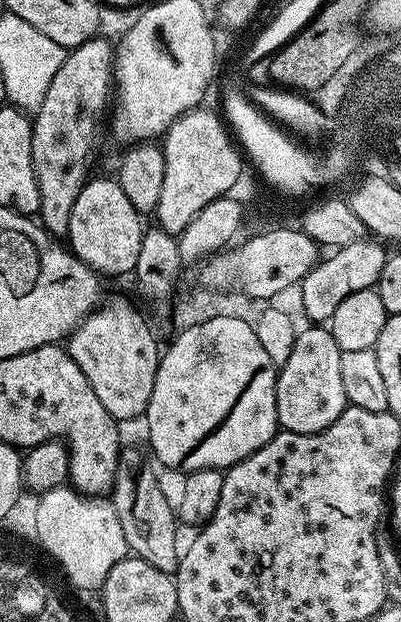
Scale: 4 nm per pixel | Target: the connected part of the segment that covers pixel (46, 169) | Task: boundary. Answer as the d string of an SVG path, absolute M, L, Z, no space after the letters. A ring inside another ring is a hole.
M96 35L64 56L61 71L57 71L57 75L53 75L53 83L49 83L49 91L45 91L45 99L41 99L41 107L34 110L31 122L31 150L39 187L37 217L43 228L56 239L63 239L67 236L69 215L73 211L73 203L77 203L77 195L81 195L81 187L89 180L87 168L91 165L91 156L95 153L99 132L102 129L104 132L112 101L113 45L108 38Z

